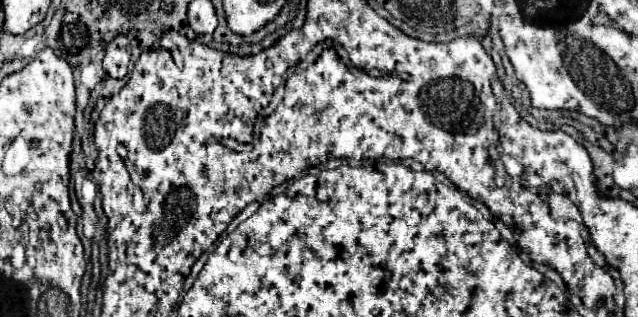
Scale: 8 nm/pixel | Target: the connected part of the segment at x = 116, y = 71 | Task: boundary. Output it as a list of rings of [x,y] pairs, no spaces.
[[[120,34],[106,48],[104,70],[112,78],[124,78],[124,74],[128,70],[128,62],[130,62],[130,42],[126,36]]]

